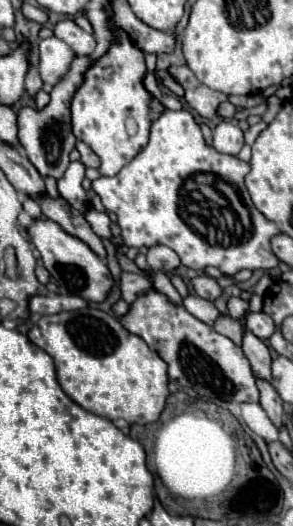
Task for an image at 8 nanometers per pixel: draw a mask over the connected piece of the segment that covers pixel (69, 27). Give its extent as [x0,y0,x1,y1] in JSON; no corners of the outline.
[54,19,96,55]

